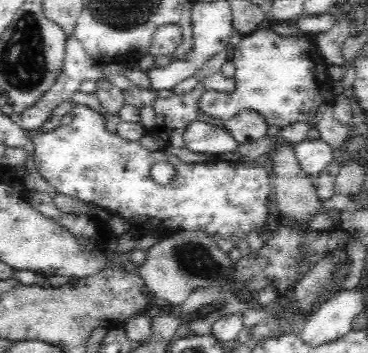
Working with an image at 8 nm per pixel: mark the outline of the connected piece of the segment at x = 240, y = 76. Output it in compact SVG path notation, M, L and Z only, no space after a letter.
M262 25L258 31L252 31L242 37L241 41L230 48L229 58L235 66L235 89L226 93L226 98L212 98L202 95L199 98L199 109L212 119L232 118L241 110L256 110L269 126L284 128L296 122L313 122L318 129L320 139L331 146L332 150L338 148L348 138L348 126L342 125L334 117L334 81L328 75L329 64L322 58L316 48L314 38L306 35L276 34Z

